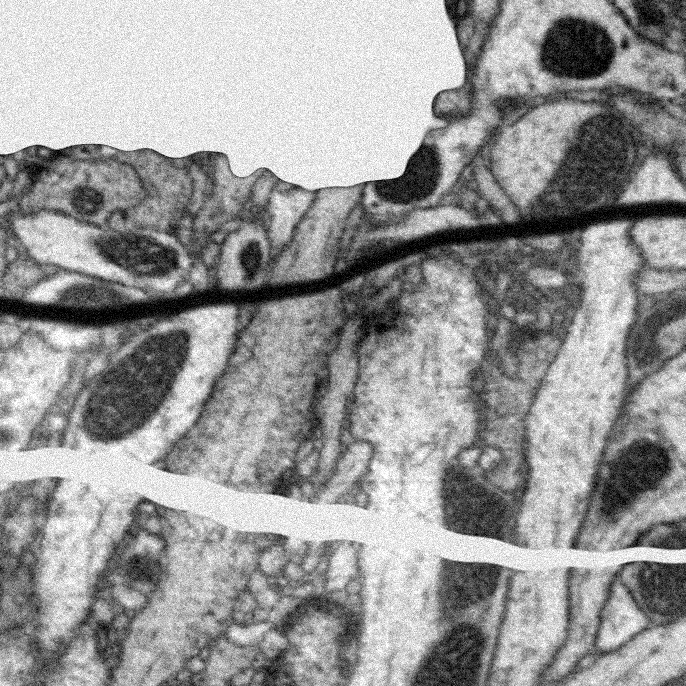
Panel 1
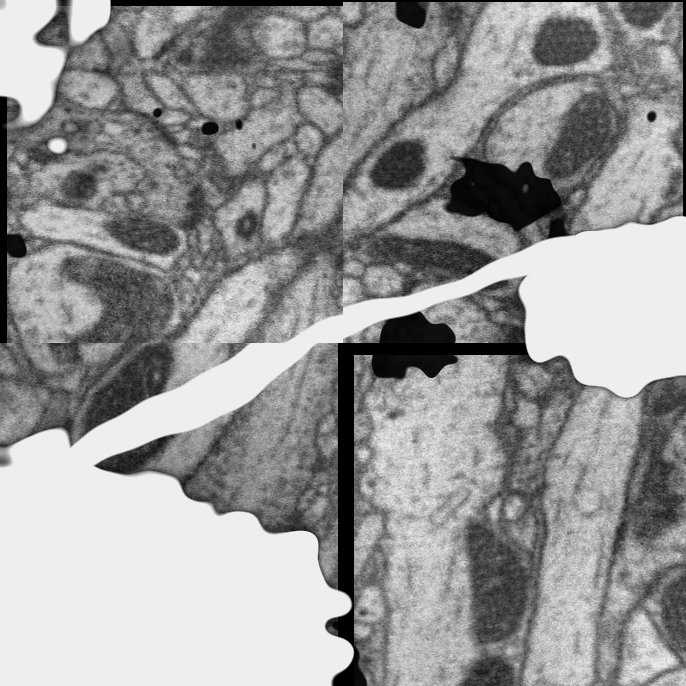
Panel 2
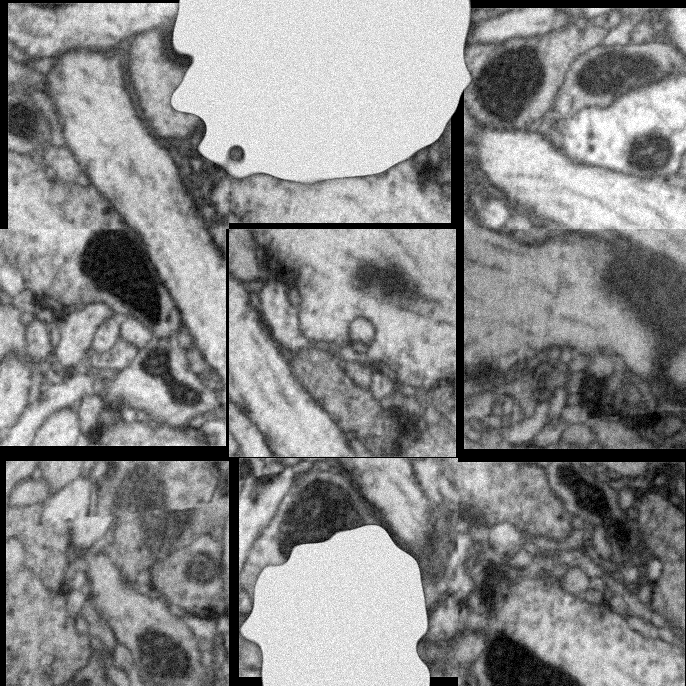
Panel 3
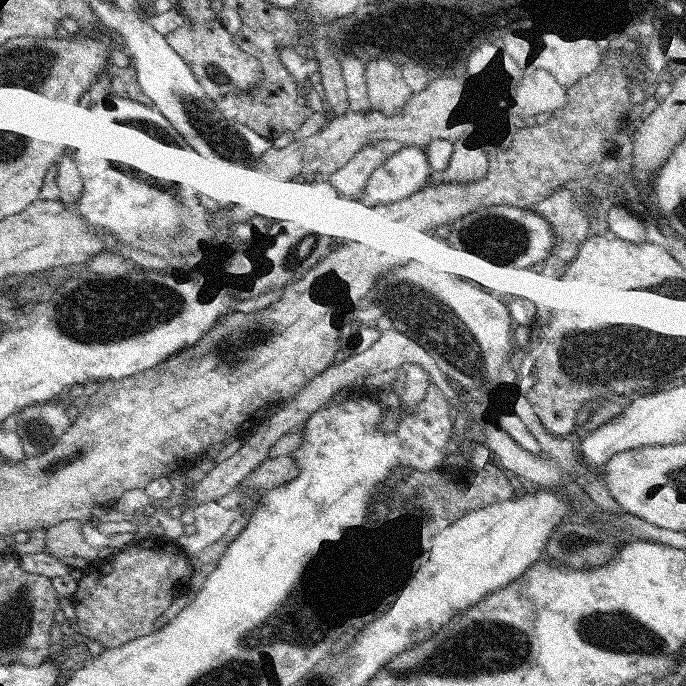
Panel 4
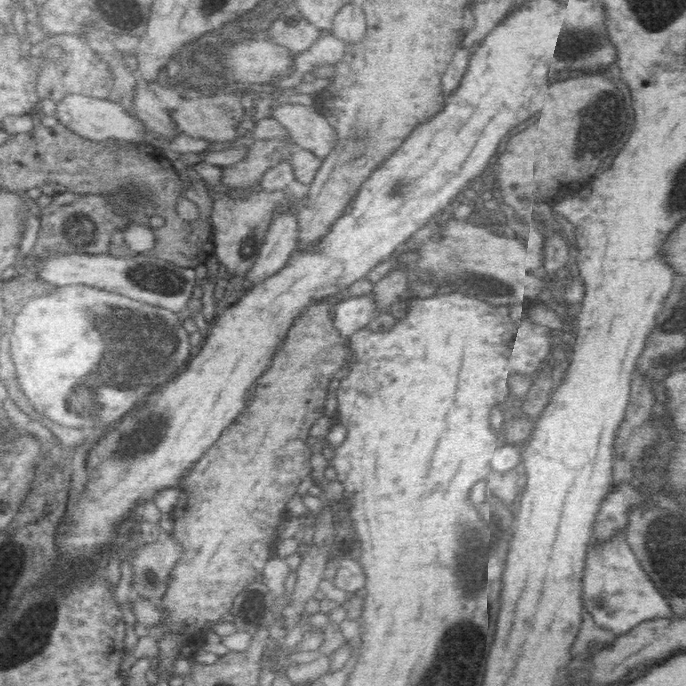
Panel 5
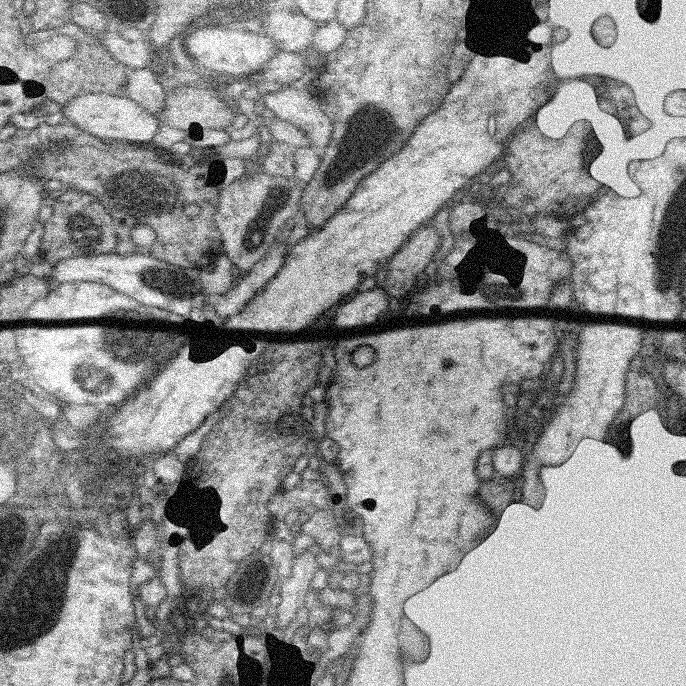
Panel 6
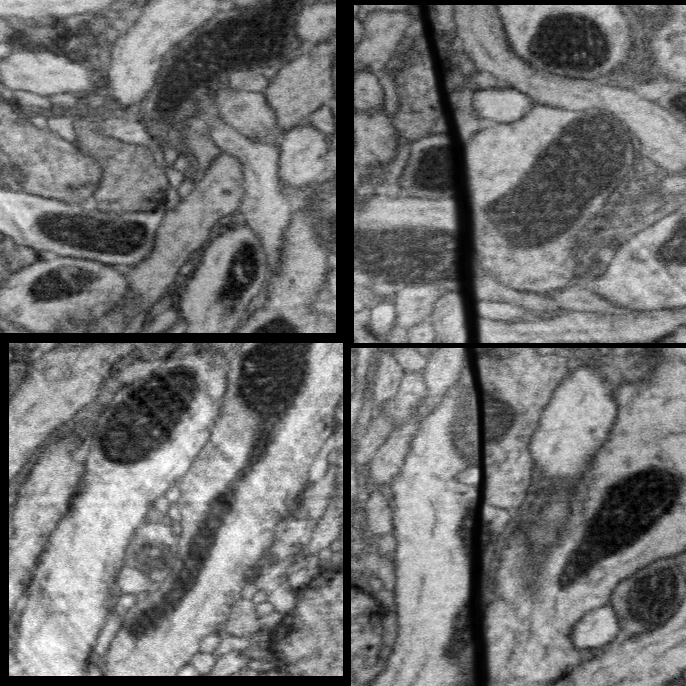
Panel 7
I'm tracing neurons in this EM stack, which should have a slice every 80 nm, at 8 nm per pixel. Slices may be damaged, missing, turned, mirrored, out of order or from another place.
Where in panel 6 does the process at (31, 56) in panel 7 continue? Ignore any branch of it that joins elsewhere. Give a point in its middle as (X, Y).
(119, 118)

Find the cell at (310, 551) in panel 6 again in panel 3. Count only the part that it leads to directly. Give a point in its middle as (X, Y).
(622, 440)

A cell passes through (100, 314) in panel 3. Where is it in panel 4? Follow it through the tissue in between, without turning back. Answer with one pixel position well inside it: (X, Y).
(468, 163)

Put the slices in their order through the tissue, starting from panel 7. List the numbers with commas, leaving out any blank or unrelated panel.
7, 4, 1, 2, 5, 6, 3

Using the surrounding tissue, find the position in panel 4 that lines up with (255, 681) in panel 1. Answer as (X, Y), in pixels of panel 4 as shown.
(73, 578)

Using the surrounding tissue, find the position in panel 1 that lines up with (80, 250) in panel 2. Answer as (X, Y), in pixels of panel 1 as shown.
(90, 280)

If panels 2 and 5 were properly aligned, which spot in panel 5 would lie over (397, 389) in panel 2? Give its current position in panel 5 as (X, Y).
(380, 380)

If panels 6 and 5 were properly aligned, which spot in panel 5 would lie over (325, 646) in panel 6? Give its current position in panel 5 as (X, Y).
(323, 668)

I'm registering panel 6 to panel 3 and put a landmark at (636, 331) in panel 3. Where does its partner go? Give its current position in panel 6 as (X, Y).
(410, 632)

